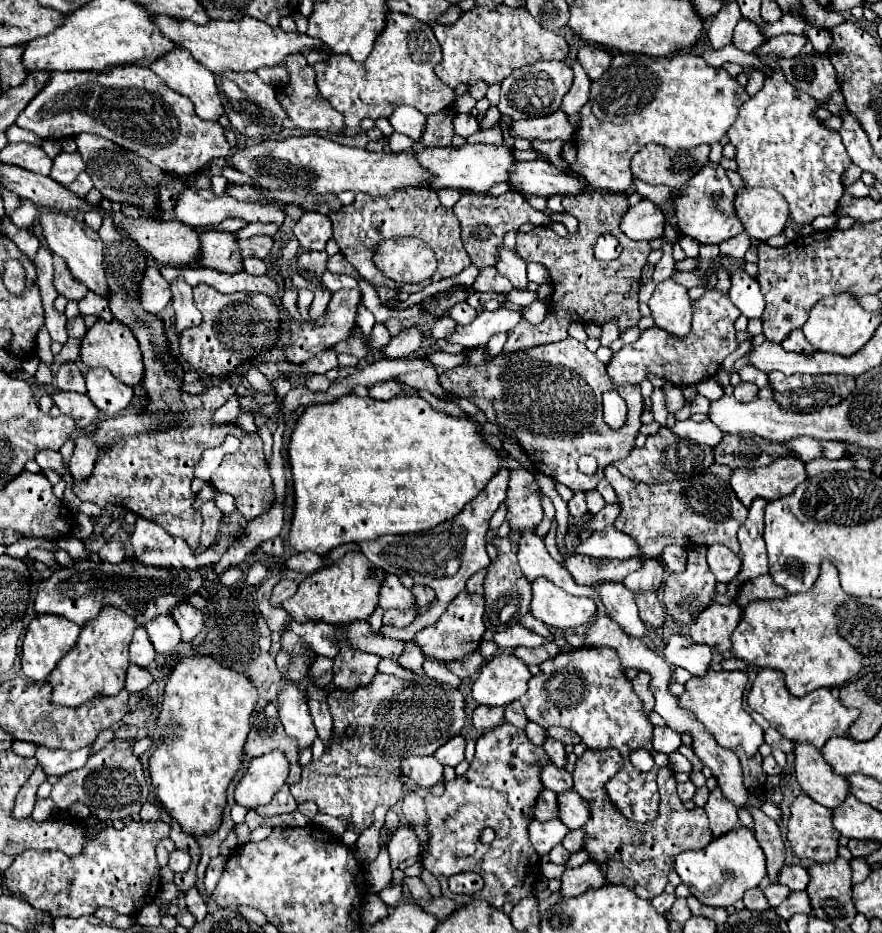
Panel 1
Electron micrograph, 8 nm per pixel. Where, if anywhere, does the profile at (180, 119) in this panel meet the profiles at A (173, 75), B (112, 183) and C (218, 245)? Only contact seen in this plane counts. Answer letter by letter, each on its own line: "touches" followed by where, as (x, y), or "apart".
A: touches (181, 95)
B: touches (122, 147)
C: apart

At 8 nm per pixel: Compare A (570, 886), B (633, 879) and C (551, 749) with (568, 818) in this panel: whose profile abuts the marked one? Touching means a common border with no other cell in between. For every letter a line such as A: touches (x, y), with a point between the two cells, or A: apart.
A: apart
B: touches (588, 802)
C: apart

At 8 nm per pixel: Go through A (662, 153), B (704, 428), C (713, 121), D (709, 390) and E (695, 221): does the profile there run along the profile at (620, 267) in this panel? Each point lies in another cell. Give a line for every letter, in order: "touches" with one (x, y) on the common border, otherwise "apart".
A: apart
B: apart
C: touches (608, 190)
D: apart
E: apart

